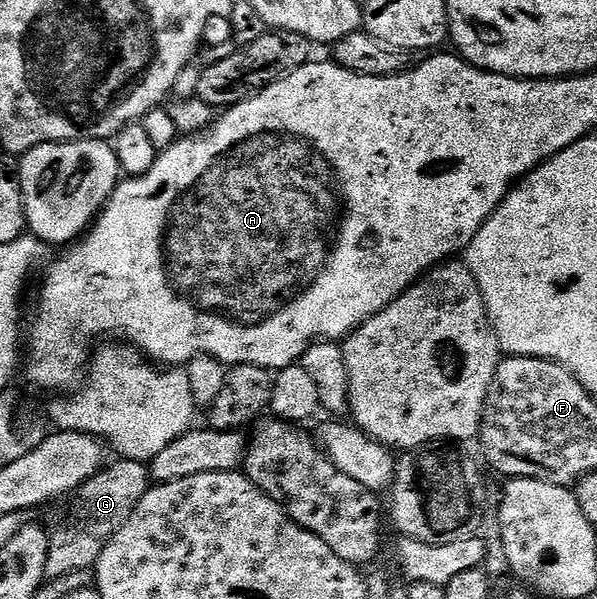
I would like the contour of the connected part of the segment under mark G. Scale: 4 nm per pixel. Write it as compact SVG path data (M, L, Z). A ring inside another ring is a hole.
M118 458L114 462L104 466L86 485L77 490L75 494L77 502L74 503L69 518L57 530L52 530L45 564L46 578L52 579L68 573L92 570L103 547L130 518L135 506L151 487L146 462L125 458Z

